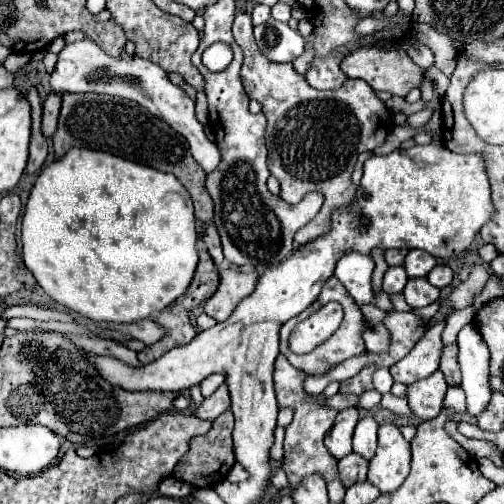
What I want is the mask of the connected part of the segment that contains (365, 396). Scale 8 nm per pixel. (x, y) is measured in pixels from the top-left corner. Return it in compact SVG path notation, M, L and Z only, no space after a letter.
M376 390L364 392L362 395L359 396L358 407L363 409L371 409L374 406L379 405L381 399L382 394L380 394Z

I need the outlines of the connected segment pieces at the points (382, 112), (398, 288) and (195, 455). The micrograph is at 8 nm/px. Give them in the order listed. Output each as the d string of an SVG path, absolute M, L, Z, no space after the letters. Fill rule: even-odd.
M245 12L235 16L233 36L245 56L241 68L245 92L263 106L267 116L265 144L269 148L269 170L281 184L281 198L287 204L301 202L307 192L321 192L325 198L321 212L295 234L295 242L303 246L329 232L335 210L353 204L357 188L351 182L351 172L357 156L383 144L393 124L391 112L363 80L347 80L339 90L323 92L311 88L293 70L293 64L269 62L253 40L251 16Z
M403 266L389 268L389 270L385 272L385 278L383 278L383 290L385 290L387 294L391 294L391 292L403 292L407 280L409 280L409 276L407 276L407 272L405 272Z
M227 410L213 422L213 428L207 434L189 440L189 452L175 466L173 478L187 482L193 488L215 488L215 484L221 484L227 478L231 466L235 464L231 432L233 432L233 414L231 410Z

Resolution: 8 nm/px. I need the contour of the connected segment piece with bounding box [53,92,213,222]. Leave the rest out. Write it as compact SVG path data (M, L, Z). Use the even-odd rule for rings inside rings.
M71 94L61 96L61 114L57 132L53 134L55 156L61 158L73 146L103 150L139 164L147 164L161 172L171 172L189 190L195 204L195 218L201 222L211 222L213 202L205 190L205 172L199 168L189 152L189 144L179 136L169 124L151 116L145 108L129 100L109 100L105 94Z

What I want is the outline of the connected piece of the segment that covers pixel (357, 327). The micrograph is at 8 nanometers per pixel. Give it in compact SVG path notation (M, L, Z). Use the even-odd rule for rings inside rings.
M329 278L327 284L323 284L323 292L321 292L319 298L315 300L315 304L311 304L311 306L309 306L307 310L303 310L299 316L291 318L291 320L281 328L281 352L289 358L289 362L291 362L295 368L299 368L299 370L303 370L303 372L307 372L307 374L311 374L311 376L313 376L313 374L323 374L323 372L331 370L333 366L341 364L343 360L365 352L365 344L363 344L363 338L361 338L361 332L363 332L363 314L361 314L359 306L357 306L355 300L347 294L347 290L343 288L343 284L339 284L339 280ZM331 300L337 300L337 302L343 306L343 310L345 310L345 316L343 316L341 326L333 332L331 338L327 338L325 342L321 342L319 346L315 346L311 352L307 352L307 354L295 354L295 352L291 352L291 350L289 350L289 334L291 334L291 330L293 330L301 320L305 320L305 318L311 316L313 312L317 312L317 308L325 306L325 304L331 302Z

